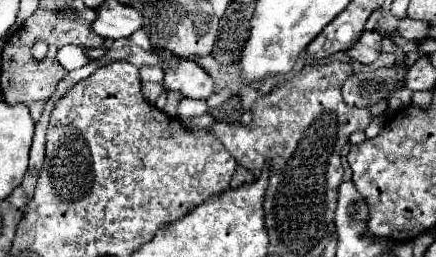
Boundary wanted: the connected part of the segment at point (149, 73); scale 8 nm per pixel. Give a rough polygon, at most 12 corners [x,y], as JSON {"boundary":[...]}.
{"boundary":[[143,67],[141,79],[163,85],[165,71],[161,67]]}

